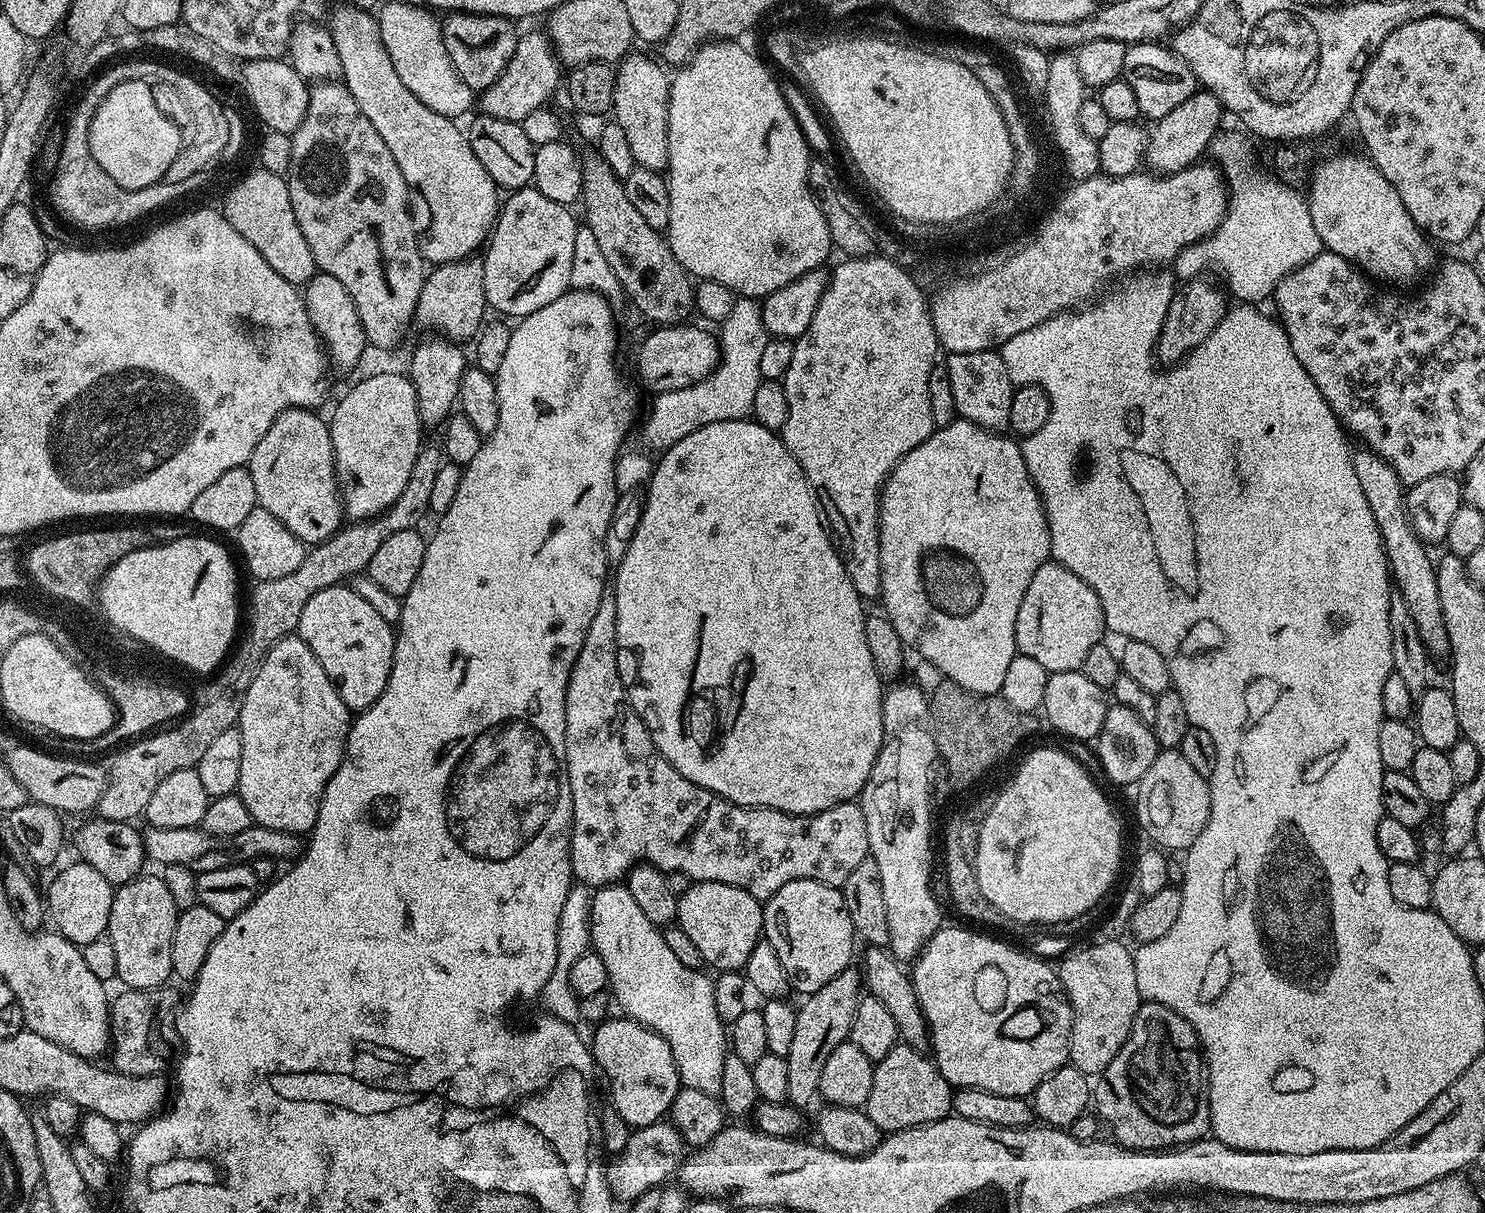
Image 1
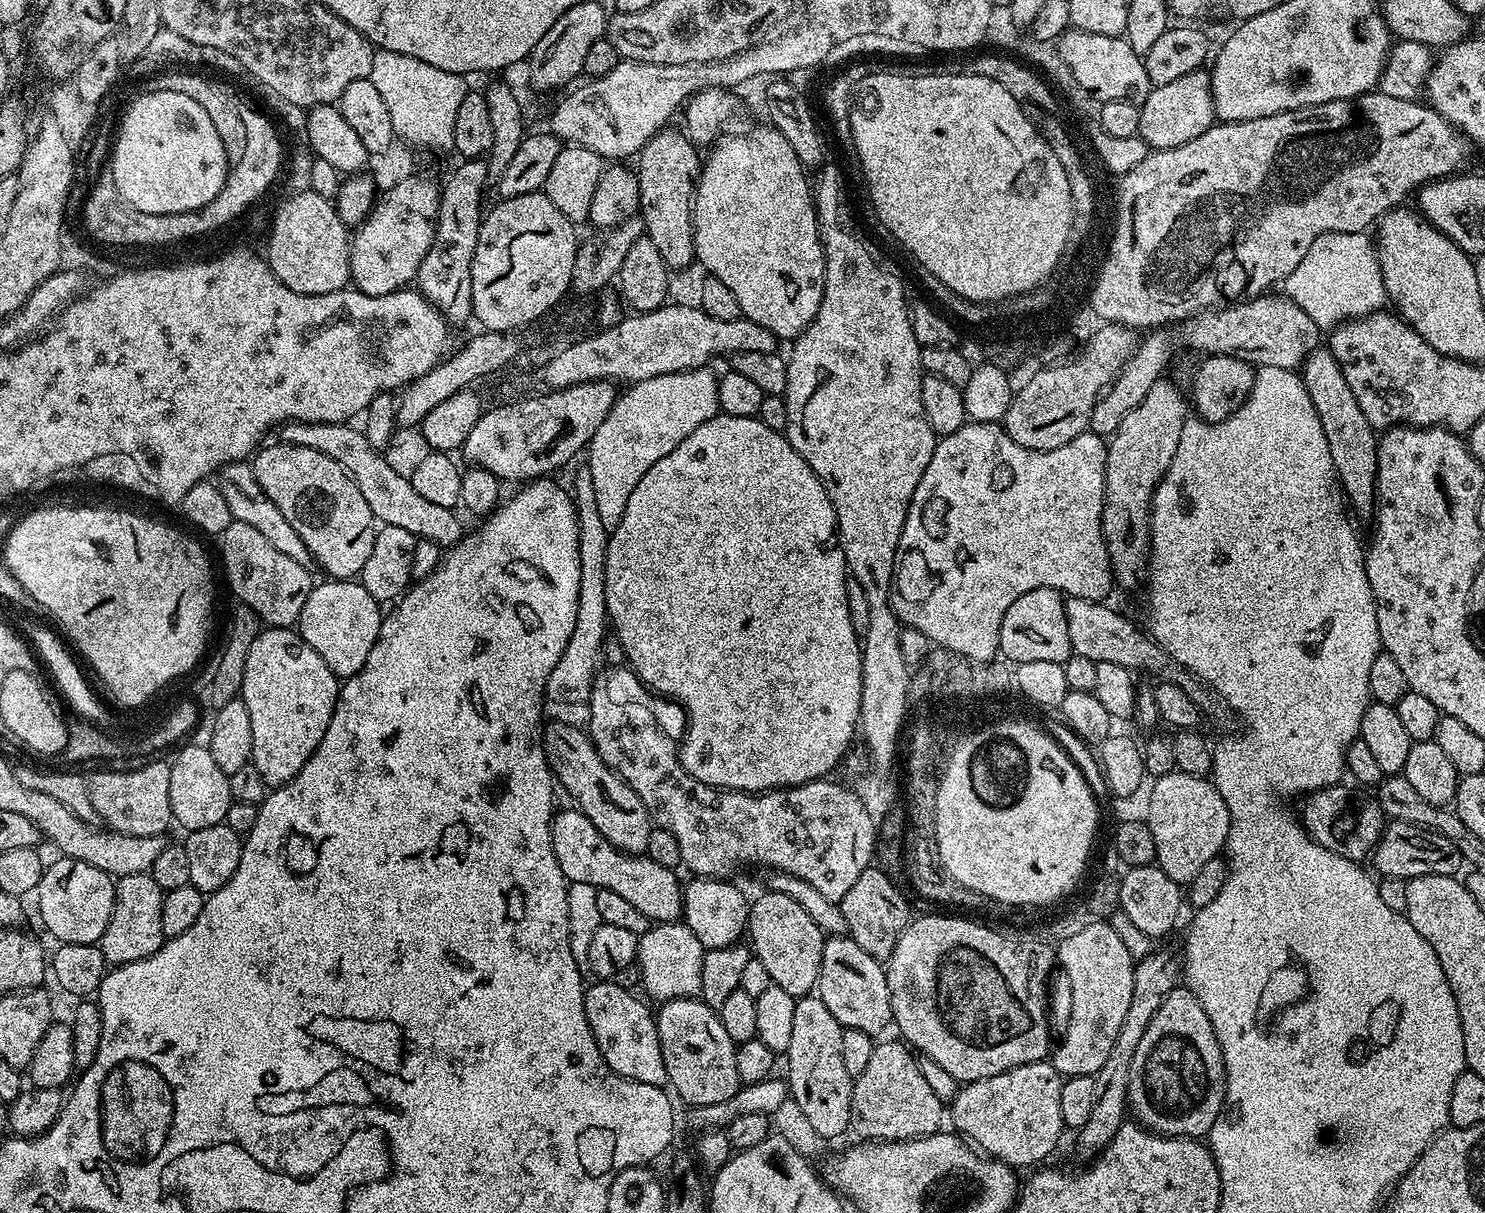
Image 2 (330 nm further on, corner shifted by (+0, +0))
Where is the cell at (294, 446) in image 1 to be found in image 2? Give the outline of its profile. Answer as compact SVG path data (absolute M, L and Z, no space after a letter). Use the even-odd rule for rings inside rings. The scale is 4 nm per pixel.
M275 442L267 448L261 447L251 457L250 465L258 486L268 496L270 502L278 506L287 522L298 532L298 538L305 543L316 564L320 563L328 571L329 577L337 580L351 580L359 577L362 566L366 566L366 558L370 558L370 549L374 546L378 521L373 516L370 506L366 506L366 498L362 498L358 486L346 474L334 458L326 458L322 450L314 450L310 446L294 446L283 442Z

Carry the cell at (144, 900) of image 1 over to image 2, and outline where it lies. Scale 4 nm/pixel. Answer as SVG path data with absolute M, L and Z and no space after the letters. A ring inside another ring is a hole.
M148 872L121 876L115 881L116 901L110 922L98 941L105 965L133 964L153 956L165 942L162 930L162 902L164 893Z

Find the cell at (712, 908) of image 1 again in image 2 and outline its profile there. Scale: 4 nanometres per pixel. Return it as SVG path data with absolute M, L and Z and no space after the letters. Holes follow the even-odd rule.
M569 806L565 812L557 811L553 815L552 845L554 846L554 858L558 858L558 866L565 880L573 884L586 882L596 889L614 890L614 894L622 894L622 898L627 898L636 909L642 910L642 914L646 914L649 922L674 924L681 919L684 910L684 893L681 881L676 881L677 873L666 866L658 866L658 862L654 862L646 854L630 856L619 852L614 845L606 842L606 838L602 838L602 834L598 834L594 822L586 818L586 814L579 808Z

